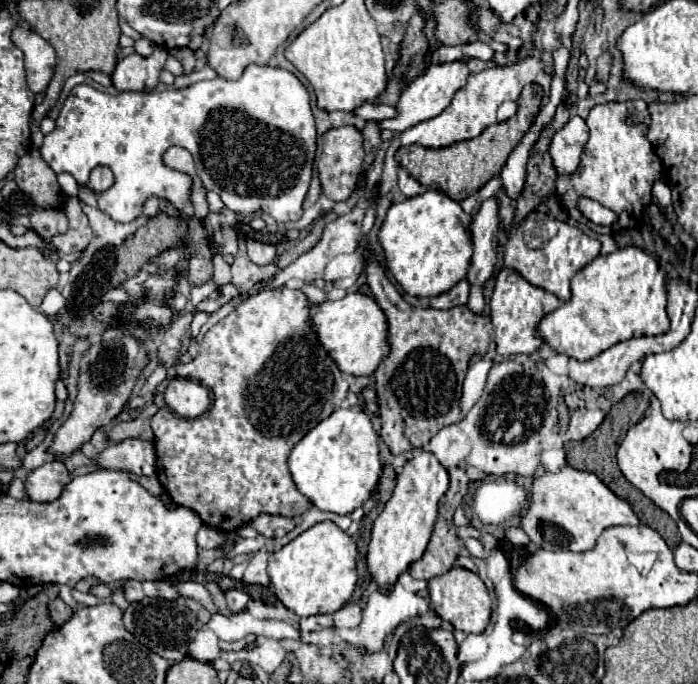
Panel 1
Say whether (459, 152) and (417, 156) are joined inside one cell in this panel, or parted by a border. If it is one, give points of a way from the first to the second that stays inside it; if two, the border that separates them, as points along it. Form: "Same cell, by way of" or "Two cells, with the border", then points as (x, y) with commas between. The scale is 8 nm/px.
Same cell, by way of (418, 161)

